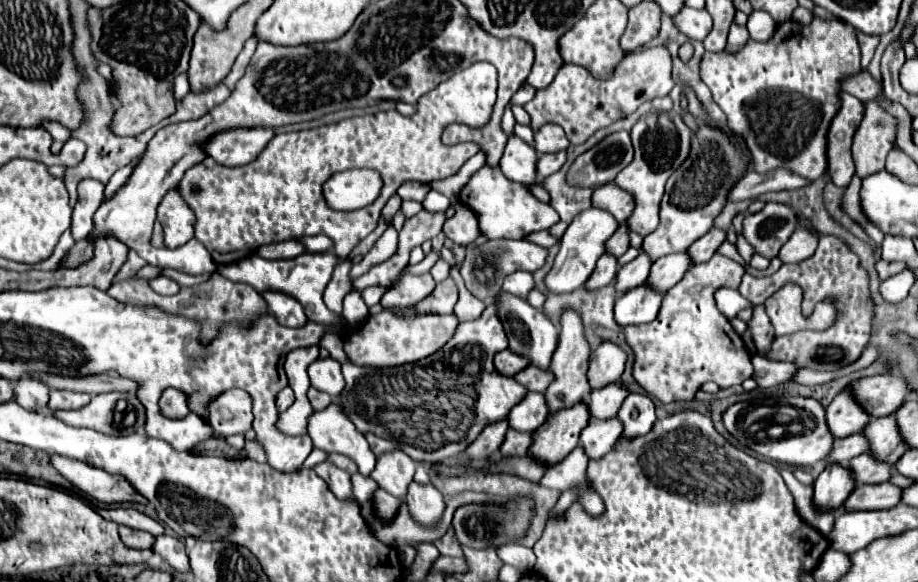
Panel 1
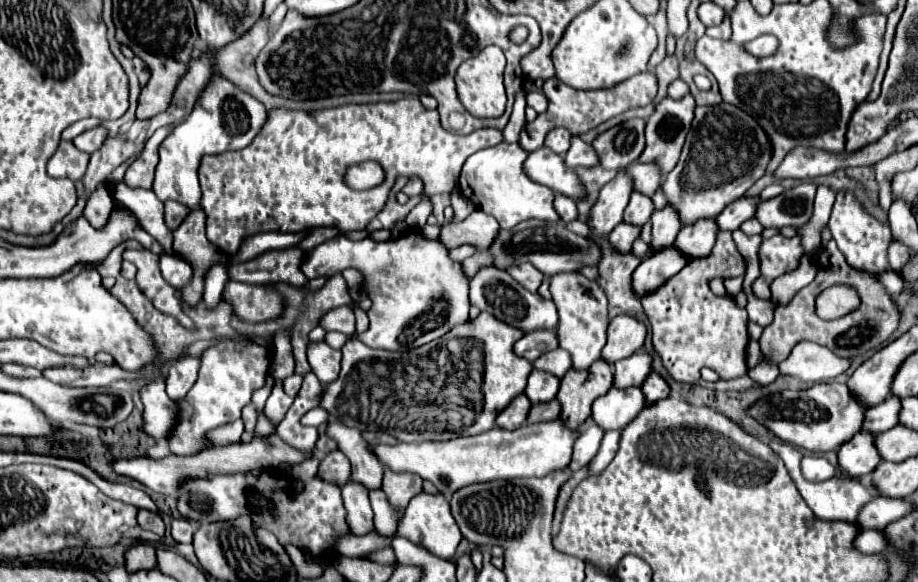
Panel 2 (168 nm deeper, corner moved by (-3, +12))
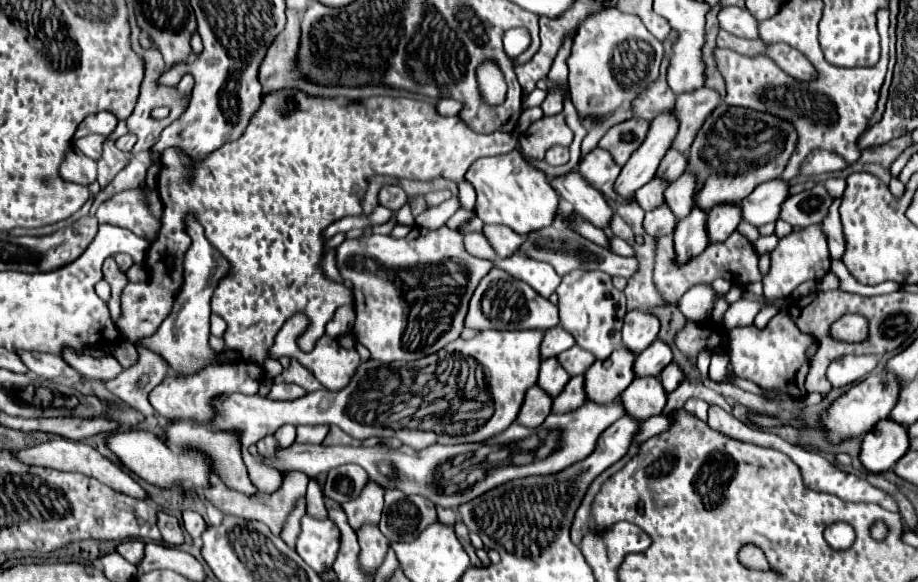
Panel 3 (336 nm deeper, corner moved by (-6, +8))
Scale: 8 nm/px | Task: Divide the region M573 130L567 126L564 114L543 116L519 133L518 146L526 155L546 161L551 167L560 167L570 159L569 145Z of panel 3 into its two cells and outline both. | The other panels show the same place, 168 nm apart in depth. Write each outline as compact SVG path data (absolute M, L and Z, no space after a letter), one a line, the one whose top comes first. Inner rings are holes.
M564 114L543 116L519 133L518 146L526 155L543 160L548 149L555 145L569 147L573 141L573 130L567 126Z
M555 145L547 150L544 161L551 167L560 167L569 161L569 147Z

